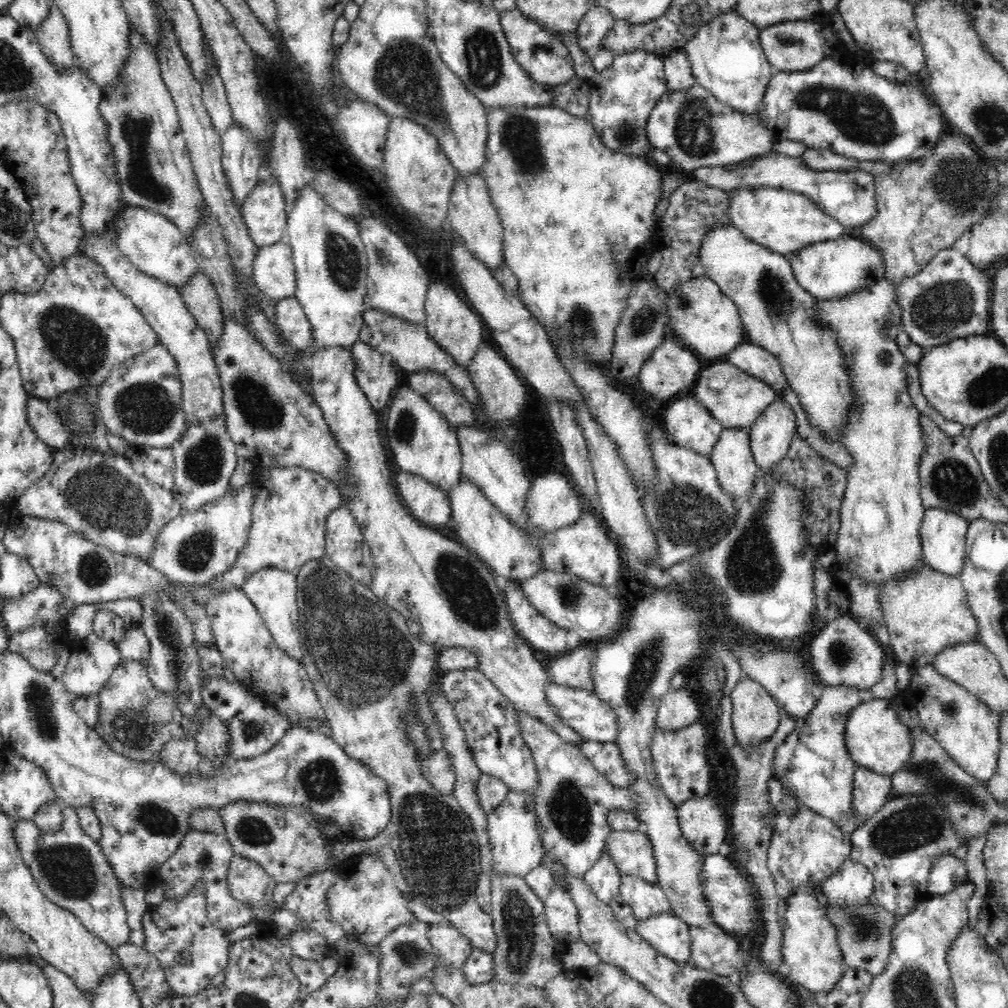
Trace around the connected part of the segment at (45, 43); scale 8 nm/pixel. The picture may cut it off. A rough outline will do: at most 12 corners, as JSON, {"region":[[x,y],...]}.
{"region":[[53,4],[33,36],[52,65],[75,63],[70,29]]}

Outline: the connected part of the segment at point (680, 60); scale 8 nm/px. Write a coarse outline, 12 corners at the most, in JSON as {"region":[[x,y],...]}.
{"region":[[683,48],[664,57],[667,92],[695,86]]}

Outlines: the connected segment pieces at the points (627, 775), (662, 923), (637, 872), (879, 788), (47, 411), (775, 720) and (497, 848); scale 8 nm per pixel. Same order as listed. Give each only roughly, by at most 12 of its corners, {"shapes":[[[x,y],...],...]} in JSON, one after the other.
{"shapes":[[[615,742],[577,747],[612,786],[627,788],[635,774]],[[674,912],[637,924],[654,951],[691,964],[690,926]],[[610,831],[605,853],[621,877],[657,884],[646,833]],[[857,766],[853,818],[864,822],[890,801],[890,775]],[[29,396],[26,417],[52,449],[70,441],[48,400]],[[743,675],[731,690],[738,746],[758,746],[779,727],[780,705]],[[510,790],[487,815],[491,868],[524,878],[541,864],[535,800]]]}

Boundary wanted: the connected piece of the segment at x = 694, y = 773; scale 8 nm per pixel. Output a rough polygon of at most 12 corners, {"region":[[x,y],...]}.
{"region":[[697,721],[656,728],[656,785],[679,807],[710,792],[706,732]]}

